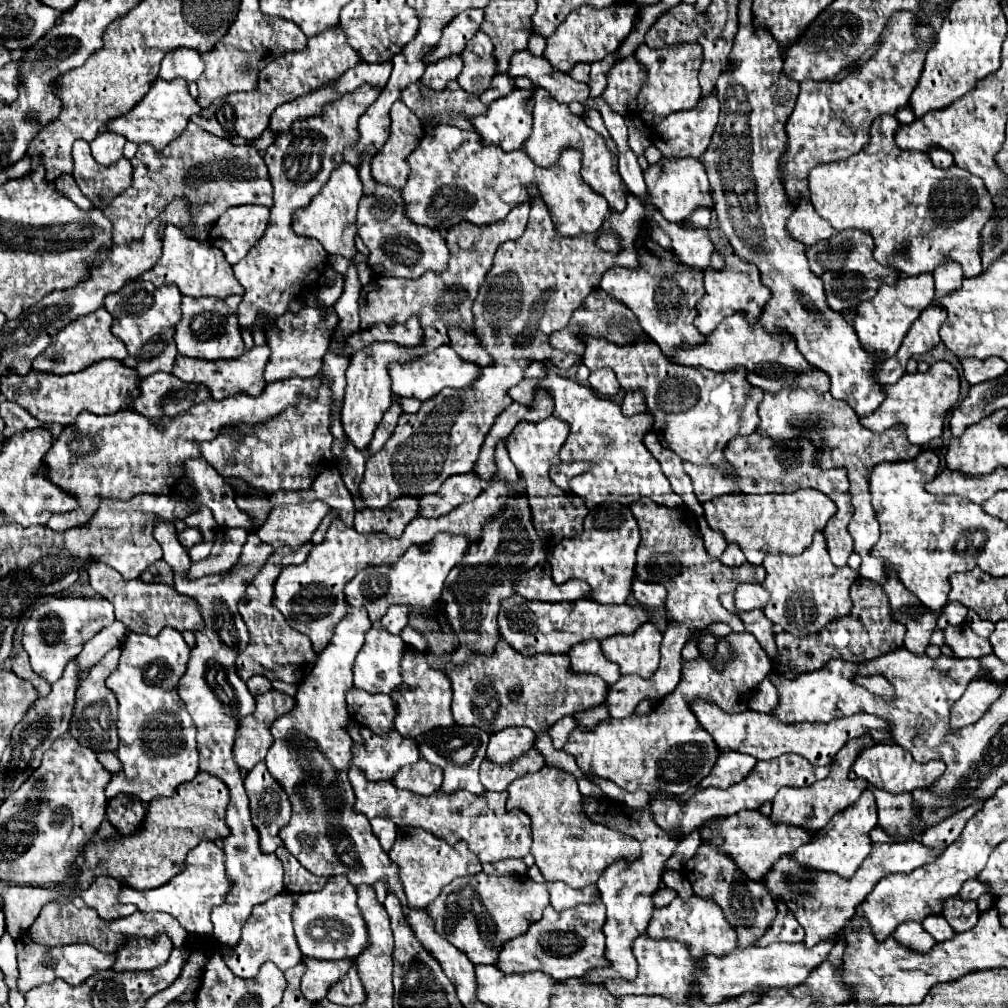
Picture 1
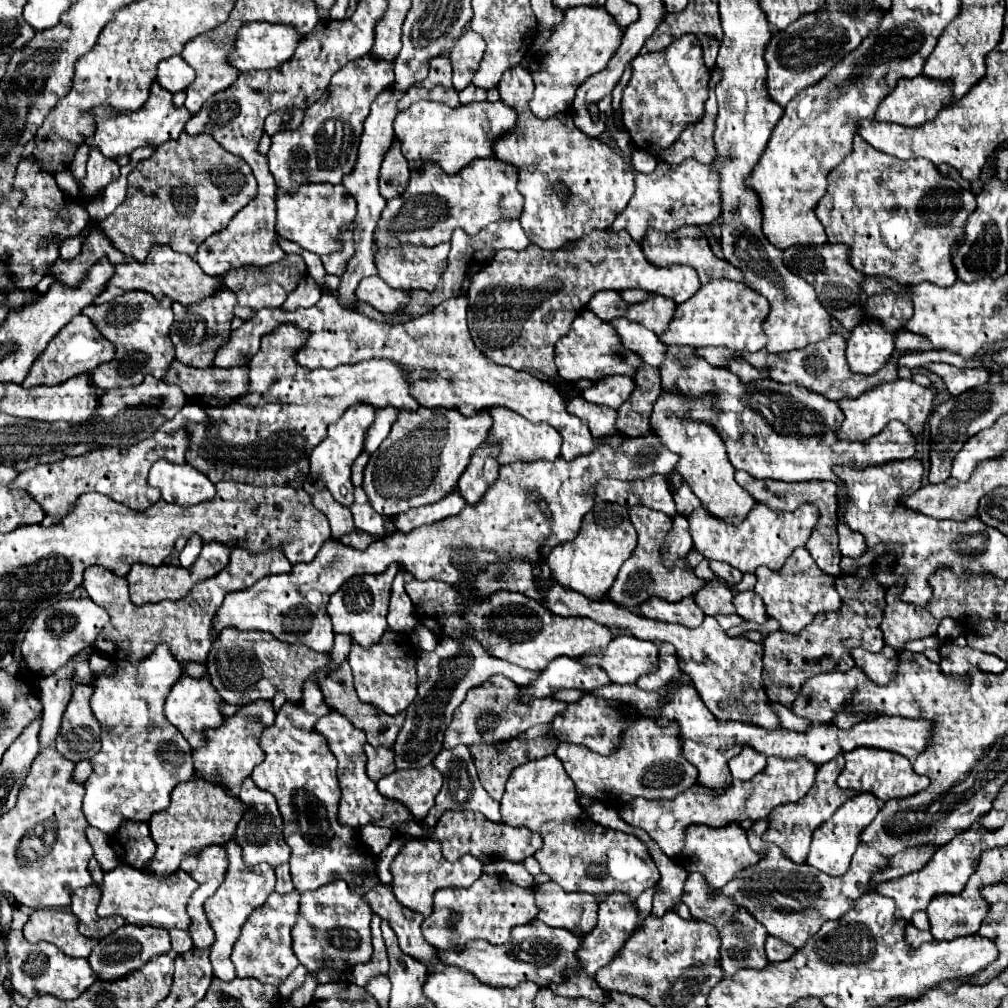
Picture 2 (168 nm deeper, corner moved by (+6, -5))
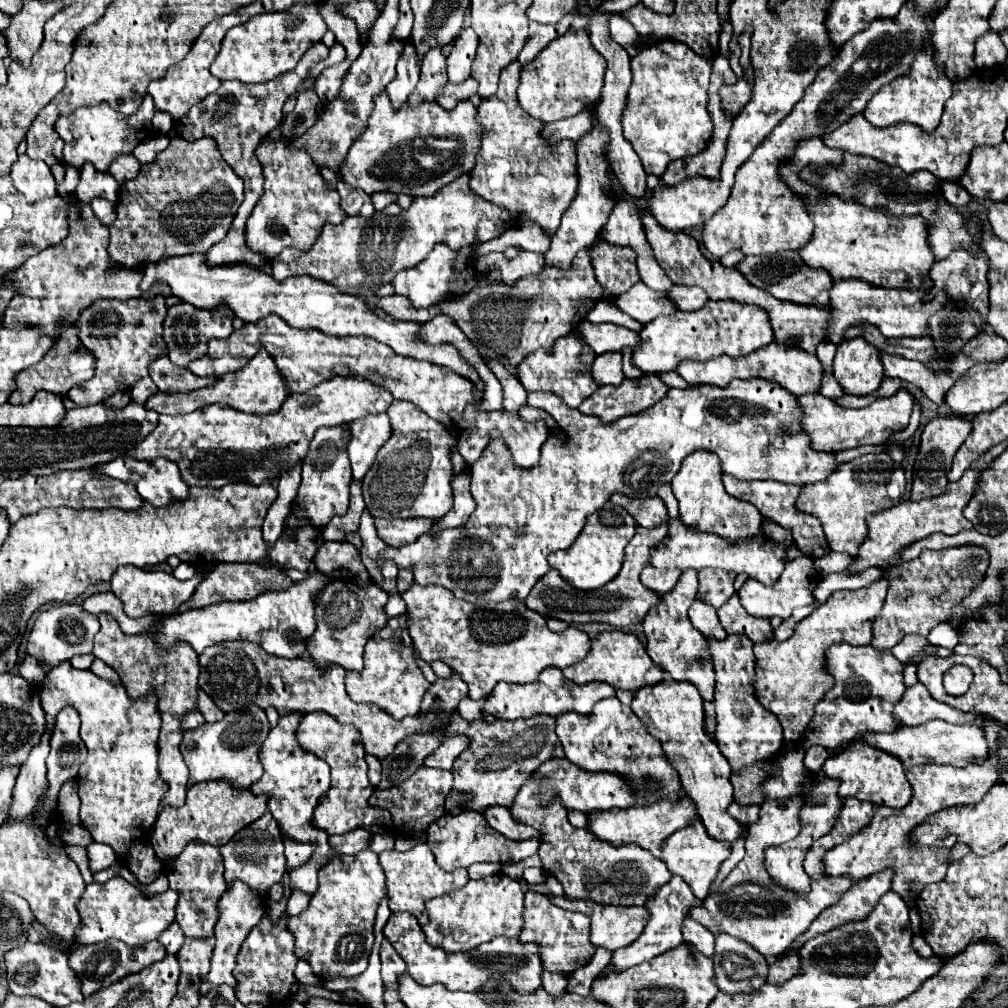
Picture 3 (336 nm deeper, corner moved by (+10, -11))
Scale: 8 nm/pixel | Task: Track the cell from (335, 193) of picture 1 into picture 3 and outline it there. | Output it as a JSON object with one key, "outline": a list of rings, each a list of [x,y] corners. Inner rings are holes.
{"outline":[[[280,138],[274,142],[262,140],[256,148],[260,164],[264,168],[264,196],[260,204],[252,210],[246,230],[248,246],[254,252],[262,252],[268,258],[274,258],[284,250],[284,246],[310,248],[324,224],[340,224],[348,214],[340,208],[338,192],[322,178],[320,170],[304,150],[288,148],[288,140]]]}

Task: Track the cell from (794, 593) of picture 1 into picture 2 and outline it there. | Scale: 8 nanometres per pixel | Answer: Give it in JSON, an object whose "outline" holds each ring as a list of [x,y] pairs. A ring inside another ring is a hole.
{"outline":[[[806,548],[794,550],[782,570],[774,572],[774,570],[768,570],[766,566],[760,566],[756,568],[754,574],[756,574],[754,592],[764,600],[768,616],[776,618],[780,622],[780,630],[784,632],[798,634],[814,620],[816,614],[838,610],[842,606],[842,600],[834,588],[834,576],[824,574],[824,570],[816,566],[816,562],[812,560]]]}

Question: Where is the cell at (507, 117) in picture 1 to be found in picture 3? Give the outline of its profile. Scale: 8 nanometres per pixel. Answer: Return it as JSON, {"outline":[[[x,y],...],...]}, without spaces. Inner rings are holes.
{"outline":[[[380,92],[366,130],[354,140],[346,156],[342,178],[366,194],[404,192],[408,196],[432,196],[474,168],[482,138],[482,126],[476,116],[478,110],[470,100],[460,102],[454,110],[444,110],[440,104],[422,104],[416,108],[404,106],[396,112],[388,104],[388,96]]]}

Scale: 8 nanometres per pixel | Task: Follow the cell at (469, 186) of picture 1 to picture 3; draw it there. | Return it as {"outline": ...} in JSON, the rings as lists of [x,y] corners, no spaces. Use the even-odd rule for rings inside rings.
{"outline":[[[470,174],[458,176],[452,184],[440,188],[434,196],[418,196],[408,210],[402,210],[396,202],[376,212],[372,218],[350,216],[342,224],[326,224],[310,250],[284,248],[272,260],[274,280],[290,276],[312,276],[340,290],[352,290],[364,286],[364,292],[372,292],[376,284],[388,284],[402,268],[422,262],[432,248],[442,242],[452,250],[474,248],[482,242],[498,238],[512,226],[512,216],[506,208],[496,206],[470,190]]]}

